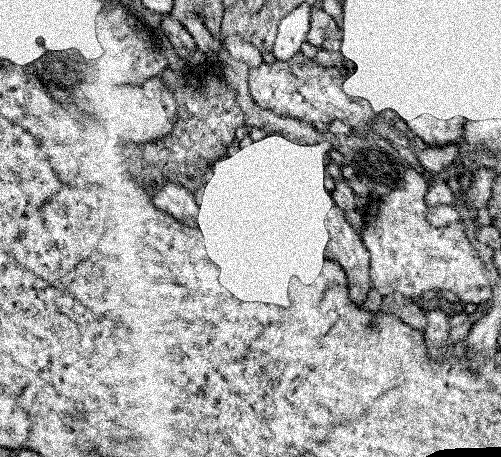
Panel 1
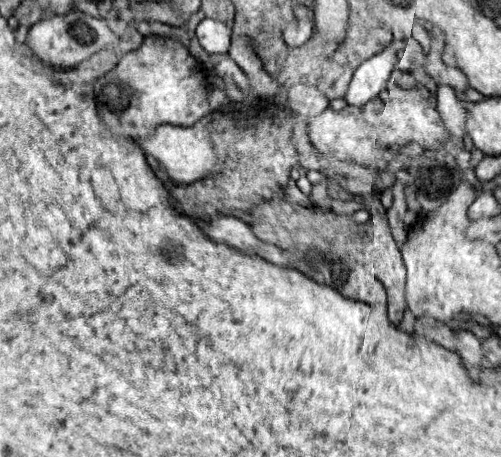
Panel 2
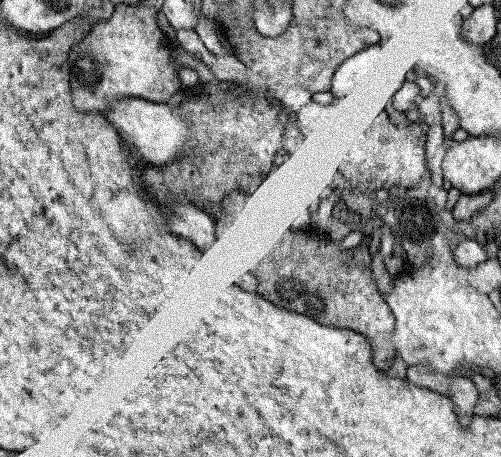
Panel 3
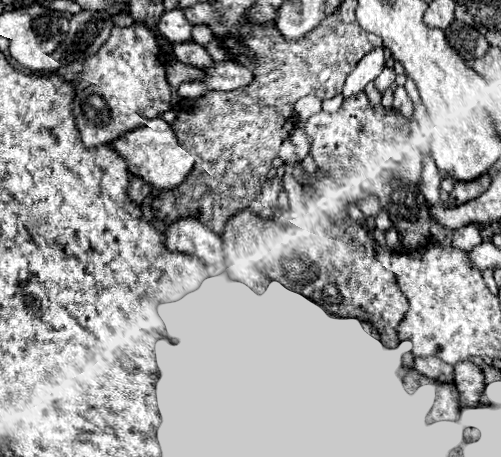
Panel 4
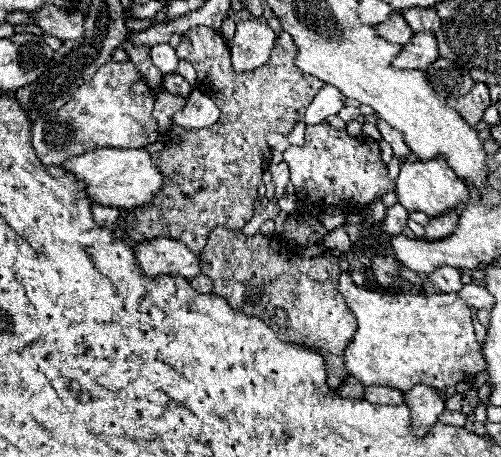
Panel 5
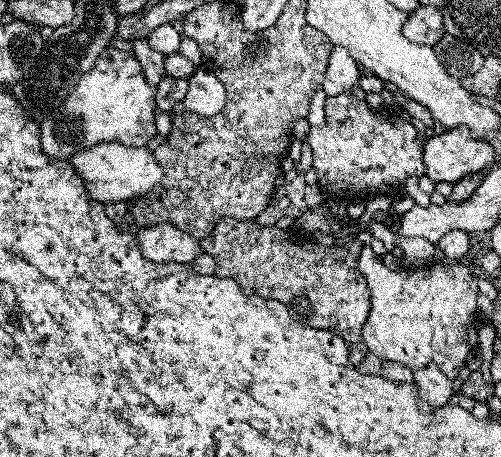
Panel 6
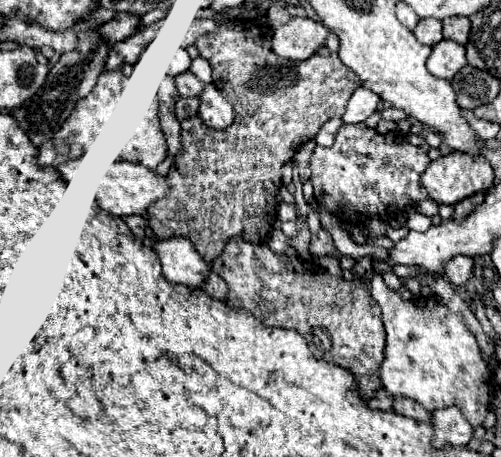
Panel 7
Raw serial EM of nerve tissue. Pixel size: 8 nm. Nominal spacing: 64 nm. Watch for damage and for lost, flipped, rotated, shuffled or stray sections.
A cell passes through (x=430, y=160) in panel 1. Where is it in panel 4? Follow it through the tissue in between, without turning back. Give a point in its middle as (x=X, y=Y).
(x=465, y=192)

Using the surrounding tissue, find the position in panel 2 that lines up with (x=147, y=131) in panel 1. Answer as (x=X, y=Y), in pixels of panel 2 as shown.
(x=197, y=171)

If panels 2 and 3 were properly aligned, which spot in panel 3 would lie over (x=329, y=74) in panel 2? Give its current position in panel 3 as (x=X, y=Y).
(x=309, y=68)

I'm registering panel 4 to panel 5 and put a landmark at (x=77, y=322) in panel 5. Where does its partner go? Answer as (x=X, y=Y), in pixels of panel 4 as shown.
(x=101, y=306)

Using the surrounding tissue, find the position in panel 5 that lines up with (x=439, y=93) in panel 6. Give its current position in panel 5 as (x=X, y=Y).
(x=420, y=119)

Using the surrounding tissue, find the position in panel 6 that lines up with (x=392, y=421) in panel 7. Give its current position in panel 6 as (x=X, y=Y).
(x=376, y=384)

